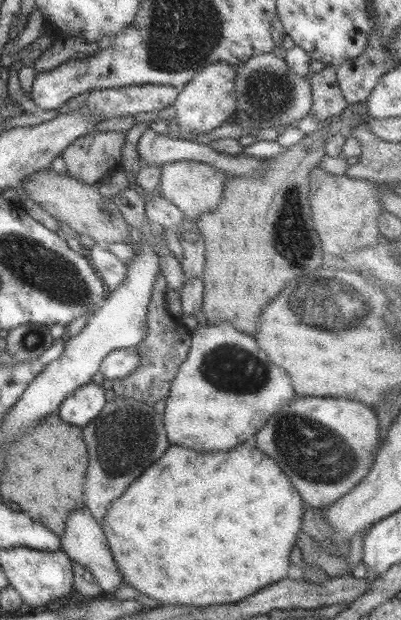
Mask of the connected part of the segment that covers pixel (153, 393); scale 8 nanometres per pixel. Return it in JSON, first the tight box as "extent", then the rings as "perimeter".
{"extent":[111,271,191,405],"perimeter":[[[158,271],[154,279],[154,290],[151,292],[150,306],[147,307],[147,337],[135,346],[139,352],[139,367],[128,377],[111,382],[111,389],[117,397],[132,398],[147,405],[154,405],[166,398],[171,382],[188,355],[191,346],[190,332],[166,312],[164,295],[167,290],[166,279],[161,271]]]}

